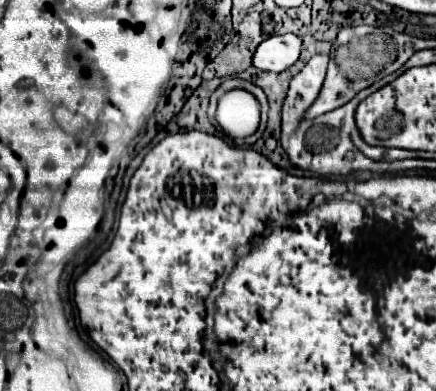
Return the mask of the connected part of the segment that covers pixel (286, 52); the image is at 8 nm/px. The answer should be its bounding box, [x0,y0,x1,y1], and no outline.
[252,34,302,72]

